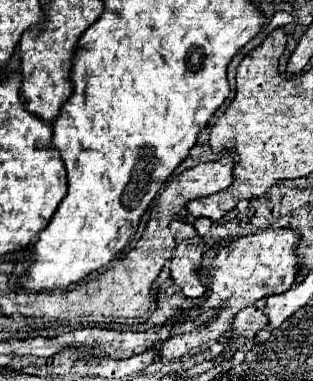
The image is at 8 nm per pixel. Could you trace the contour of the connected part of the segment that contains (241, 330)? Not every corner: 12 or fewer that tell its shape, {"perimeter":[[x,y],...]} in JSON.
{"perimeter":[[265,298],[241,310],[233,338],[251,340],[267,326]]}

